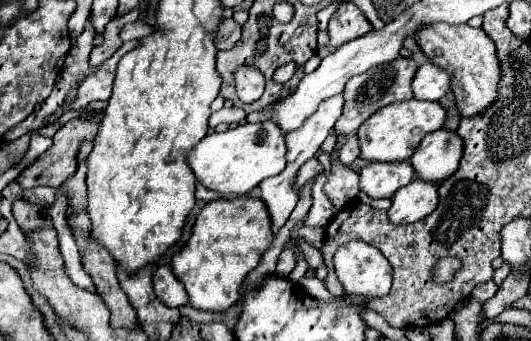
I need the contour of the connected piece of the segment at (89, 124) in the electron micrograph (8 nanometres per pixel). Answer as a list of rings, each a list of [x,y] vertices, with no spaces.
[[[95,112],[93,116],[83,118],[83,116],[75,116],[73,120],[69,120],[67,124],[63,124],[61,130],[57,130],[57,134],[53,136],[53,146],[41,154],[41,158],[37,158],[31,168],[27,172],[23,172],[17,182],[23,188],[33,188],[33,186],[49,186],[49,188],[59,188],[67,178],[71,178],[77,170],[77,154],[83,142],[93,142],[99,130],[99,120],[101,120],[101,112]]]

